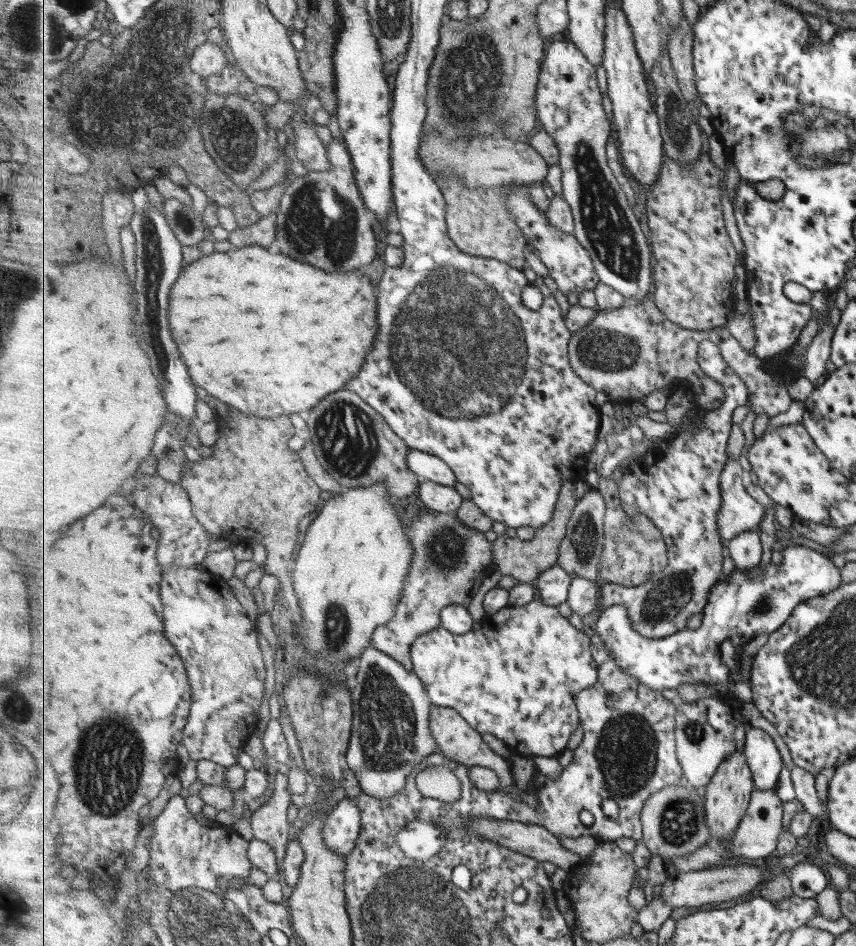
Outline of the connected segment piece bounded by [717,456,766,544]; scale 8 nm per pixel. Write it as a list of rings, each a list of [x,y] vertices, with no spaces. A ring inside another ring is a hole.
[[[728,456],[728,463],[721,475],[723,503],[717,514],[719,536],[723,538],[723,544],[728,544],[739,534],[758,530],[765,516],[766,506],[748,492],[747,470],[744,461]]]

